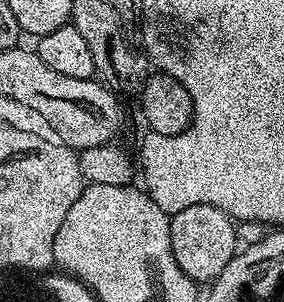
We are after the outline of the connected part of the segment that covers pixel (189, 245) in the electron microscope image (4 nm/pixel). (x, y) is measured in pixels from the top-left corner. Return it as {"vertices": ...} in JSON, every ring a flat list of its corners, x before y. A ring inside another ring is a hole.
{"vertices":[[199,203,189,206,172,215,169,228,170,255,172,261,179,265,185,276,194,283,212,283,217,279,227,262,236,255,237,244,236,225,232,217,215,206]]}

